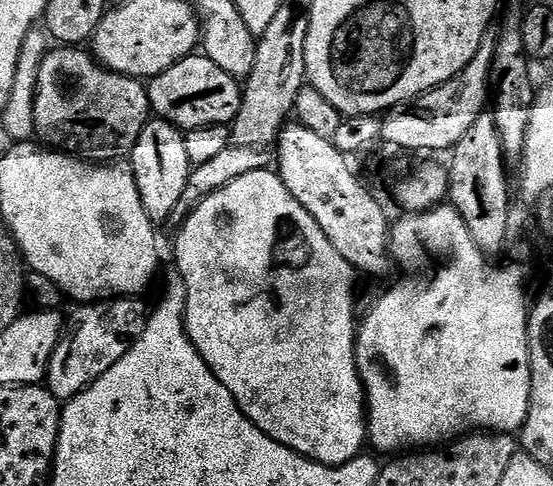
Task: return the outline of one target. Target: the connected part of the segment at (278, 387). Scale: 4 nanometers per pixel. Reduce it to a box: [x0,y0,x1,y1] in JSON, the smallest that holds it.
[174,170,368,468]

